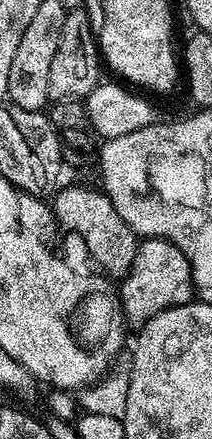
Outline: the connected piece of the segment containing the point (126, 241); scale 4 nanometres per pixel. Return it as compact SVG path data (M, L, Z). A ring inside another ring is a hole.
M63 185L52 198L52 213L57 225L63 226L63 231L81 236L91 259L95 263L98 261L108 273L125 275L138 255L139 235L123 220L120 212L116 212L106 193L96 188L85 190L82 186L65 186Z

